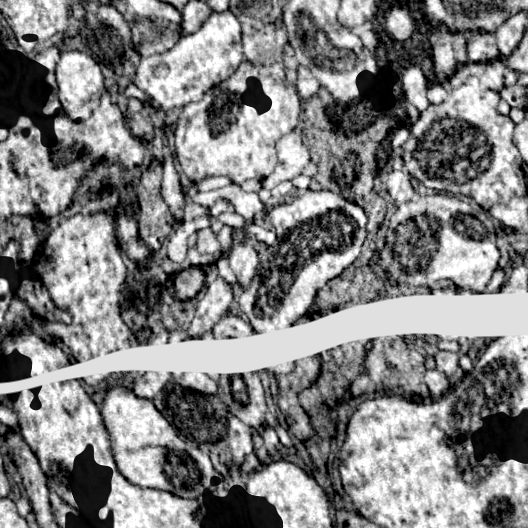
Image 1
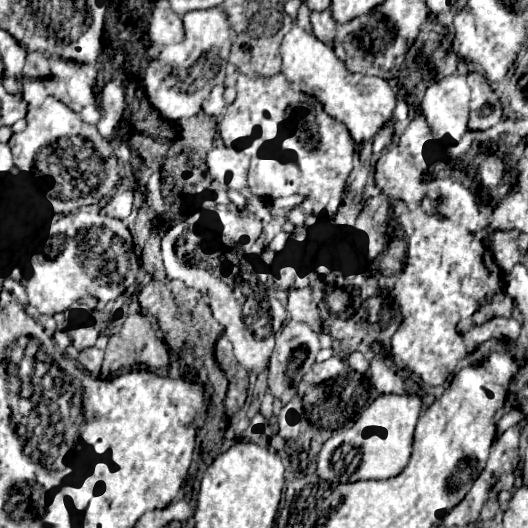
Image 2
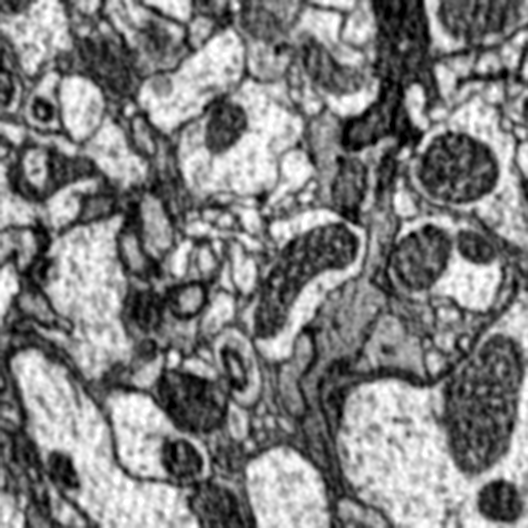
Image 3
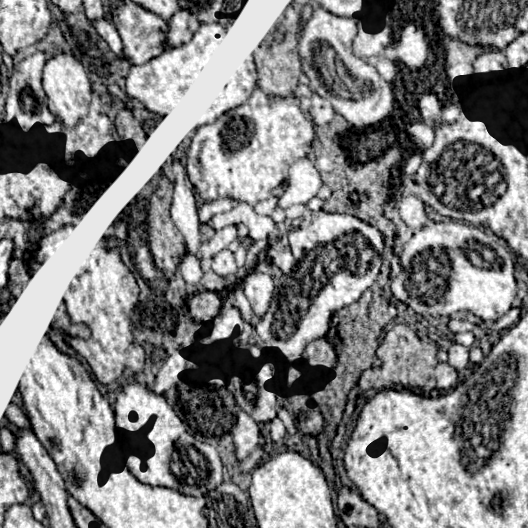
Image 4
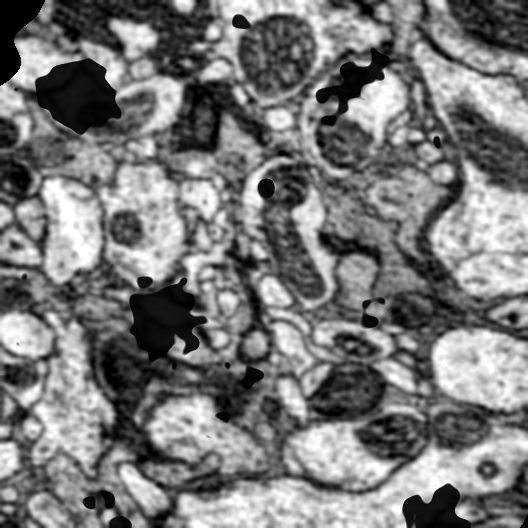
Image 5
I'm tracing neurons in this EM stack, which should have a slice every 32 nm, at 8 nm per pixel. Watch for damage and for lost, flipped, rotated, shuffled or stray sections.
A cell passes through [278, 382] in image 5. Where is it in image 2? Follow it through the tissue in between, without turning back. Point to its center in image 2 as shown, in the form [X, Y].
[385, 381]

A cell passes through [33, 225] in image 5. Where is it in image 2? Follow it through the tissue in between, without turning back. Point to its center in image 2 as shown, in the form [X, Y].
[323, 27]

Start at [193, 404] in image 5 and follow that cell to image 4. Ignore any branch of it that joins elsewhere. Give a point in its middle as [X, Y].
[99, 289]

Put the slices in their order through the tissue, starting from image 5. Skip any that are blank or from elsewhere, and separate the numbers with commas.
5, 4, 1, 3, 2

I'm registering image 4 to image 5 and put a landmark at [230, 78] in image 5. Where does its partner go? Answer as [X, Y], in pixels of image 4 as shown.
[420, 148]

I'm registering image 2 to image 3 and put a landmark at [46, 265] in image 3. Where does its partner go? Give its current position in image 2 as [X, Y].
[481, 265]

